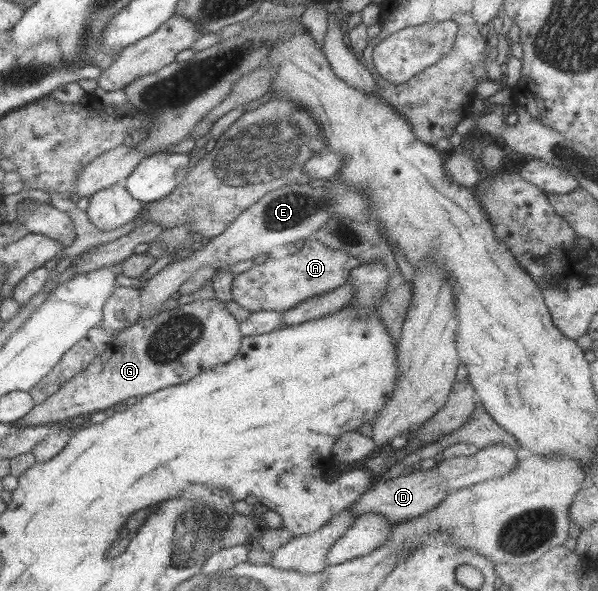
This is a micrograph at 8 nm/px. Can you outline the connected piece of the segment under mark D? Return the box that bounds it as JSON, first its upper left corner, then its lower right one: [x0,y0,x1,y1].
[349,443,517,523]

